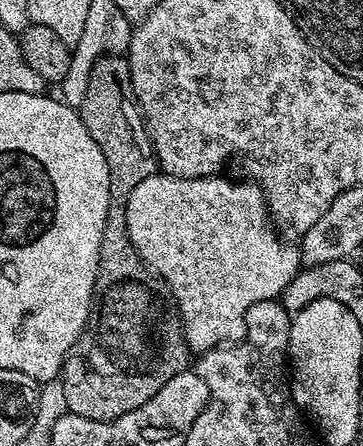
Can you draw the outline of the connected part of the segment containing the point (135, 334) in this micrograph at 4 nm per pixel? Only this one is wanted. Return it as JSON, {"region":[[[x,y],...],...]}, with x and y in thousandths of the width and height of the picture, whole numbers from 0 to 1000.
{"region":[[[342,126],[278,128],[273,141],[262,141],[251,179],[240,184],[240,213],[229,213],[218,251],[240,294],[251,294],[251,312],[273,321],[273,339],[284,339],[284,357],[295,357],[300,462],[273,554],[267,632],[256,646],[256,700],[220,760],[179,800],[163,852],[185,895],[187,924],[229,930],[229,939],[314,944],[328,939],[328,930],[350,930],[350,922],[372,922],[372,913],[394,913],[394,904],[405,904],[405,895],[416,895],[416,886],[427,886],[427,877],[438,877],[438,868],[449,868],[460,850],[482,850],[482,841],[512,834],[526,818],[526,785],[510,767],[510,747],[499,740],[499,704],[490,702],[477,668],[466,664],[466,646],[399,592],[350,527],[350,446],[361,428],[372,428],[372,419],[394,410],[394,401],[435,386],[438,372],[410,309],[410,289],[399,280],[399,256],[391,253],[366,202],[355,139]]]}

